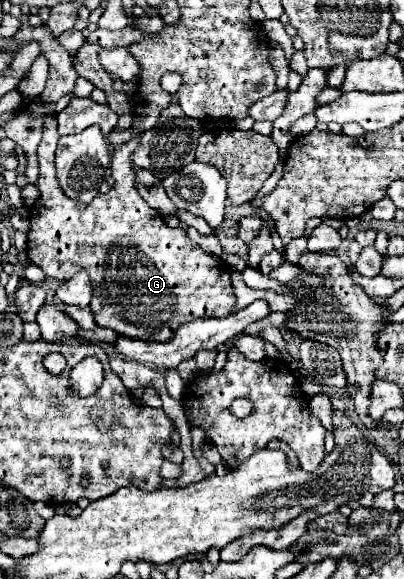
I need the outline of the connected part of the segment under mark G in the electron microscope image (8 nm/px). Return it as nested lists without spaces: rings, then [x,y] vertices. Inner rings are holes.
[[[45,120],[43,140],[39,144],[39,180],[37,188],[41,192],[39,200],[29,212],[31,230],[27,234],[27,256],[33,264],[37,264],[45,276],[67,280],[79,268],[85,268],[91,276],[93,284],[93,300],[91,310],[95,314],[95,322],[101,328],[115,330],[119,336],[141,338],[167,342],[175,330],[189,322],[191,318],[224,318],[231,314],[236,305],[236,297],[231,290],[231,282],[227,276],[227,264],[219,256],[211,256],[203,252],[183,228],[169,228],[165,218],[159,216],[137,192],[135,188],[135,170],[131,164],[131,152],[139,146],[143,132],[135,132],[123,148],[115,148],[113,152],[113,178],[115,186],[107,194],[97,194],[89,204],[79,200],[71,200],[59,188],[59,178],[55,172],[55,150],[57,150],[57,120]]]

